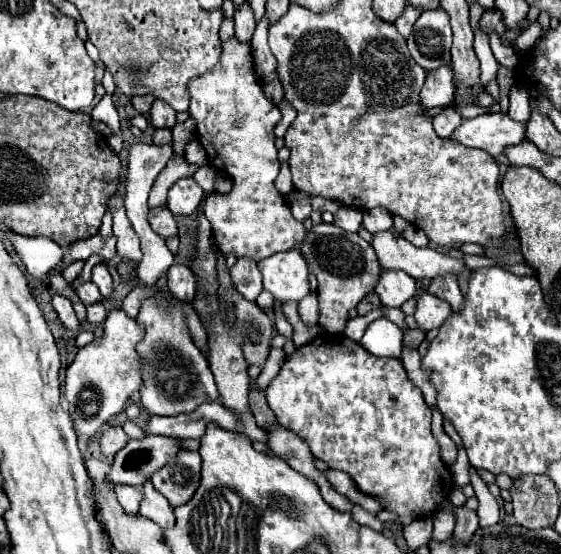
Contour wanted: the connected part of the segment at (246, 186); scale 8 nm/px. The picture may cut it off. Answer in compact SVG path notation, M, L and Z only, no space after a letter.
M234 37L228 41L222 41L222 55L220 61L204 75L194 77L192 83L188 83L190 93L190 107L188 113L196 121L196 131L202 147L208 151L208 163L220 171L230 175L232 189L228 193L210 193L204 205L204 215L212 223L214 233L214 245L224 255L236 253L236 257L250 257L254 261L260 261L262 257L268 257L278 251L290 251L298 247L302 241L306 229L300 221L294 219L290 207L286 205L284 195L274 187L274 179L280 169L278 151L274 147L274 127L280 121L278 107L264 95L262 79L256 77L254 69L254 57L250 43L240 43Z

